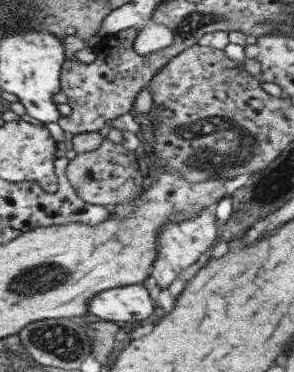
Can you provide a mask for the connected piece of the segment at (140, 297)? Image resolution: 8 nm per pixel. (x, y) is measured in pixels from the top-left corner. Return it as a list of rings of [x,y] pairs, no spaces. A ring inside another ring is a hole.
[[[140,283],[108,289],[88,300],[89,314],[110,322],[143,321],[150,317],[154,307],[144,284]]]

